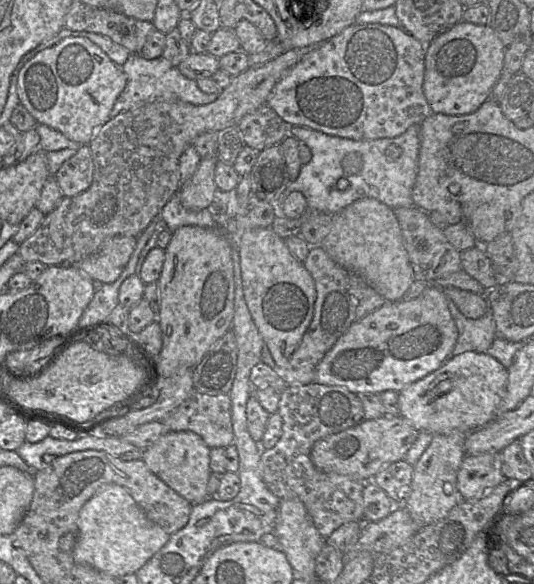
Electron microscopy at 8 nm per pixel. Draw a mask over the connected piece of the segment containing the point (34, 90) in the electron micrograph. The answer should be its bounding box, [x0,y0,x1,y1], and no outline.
[17,37,127,145]

